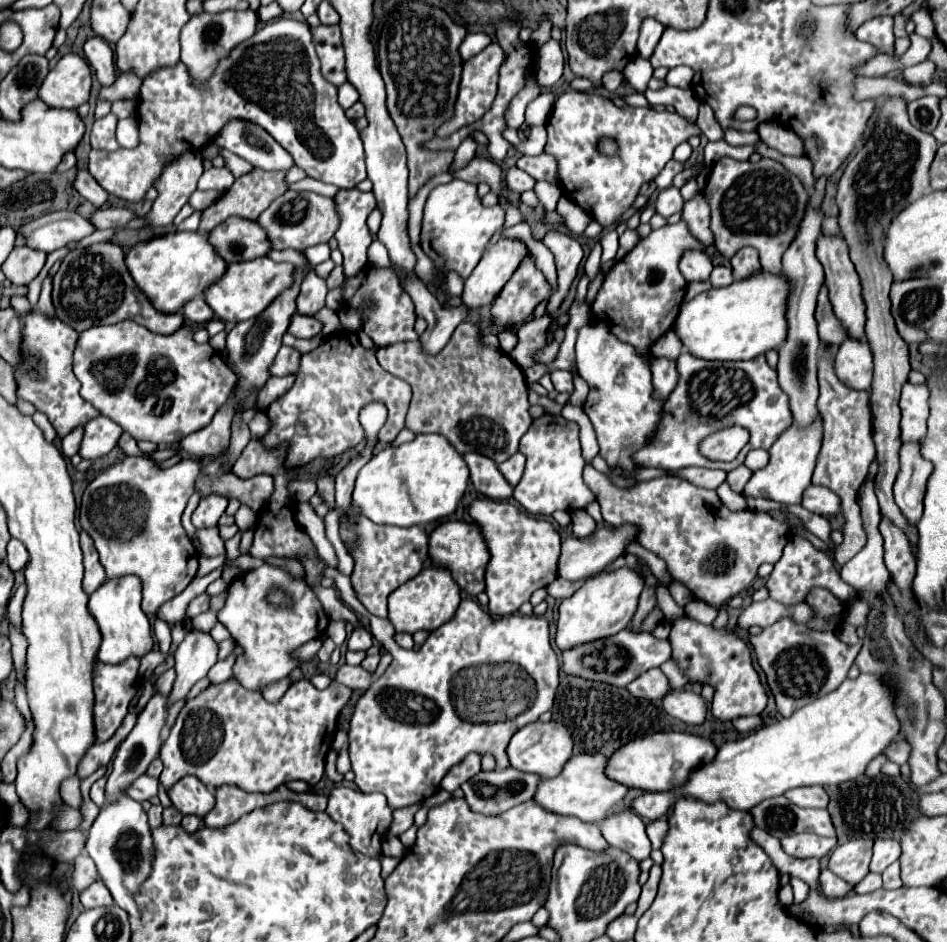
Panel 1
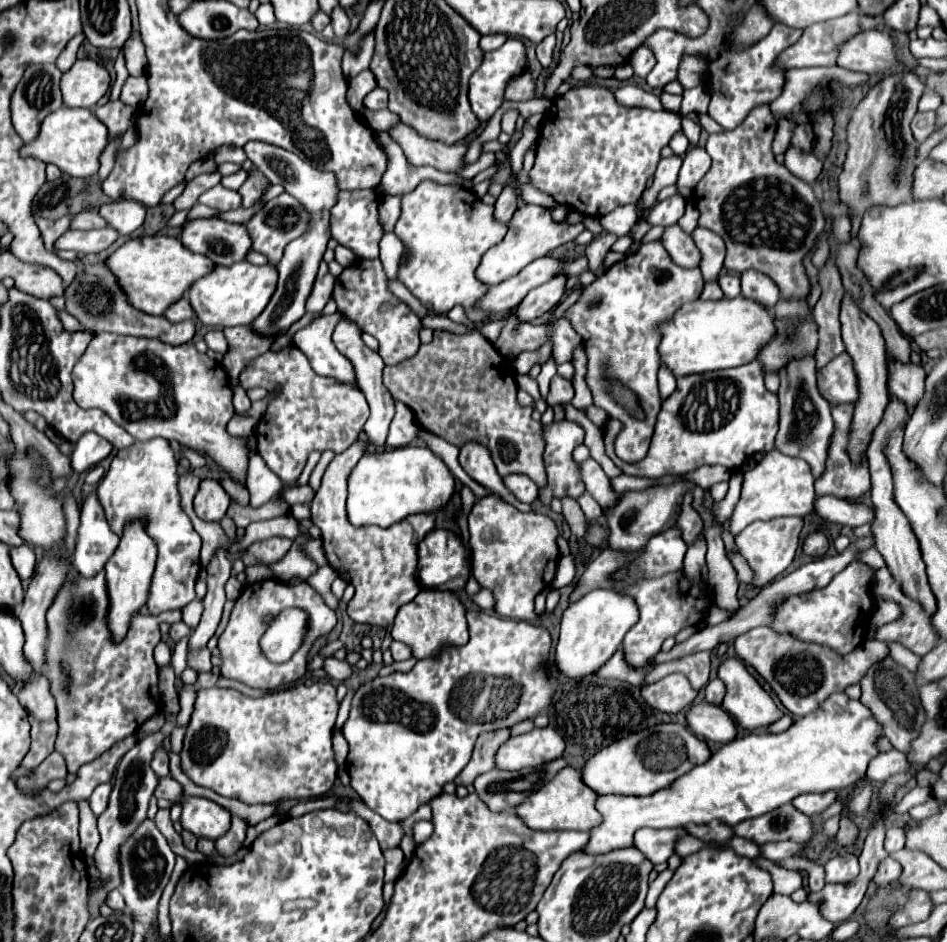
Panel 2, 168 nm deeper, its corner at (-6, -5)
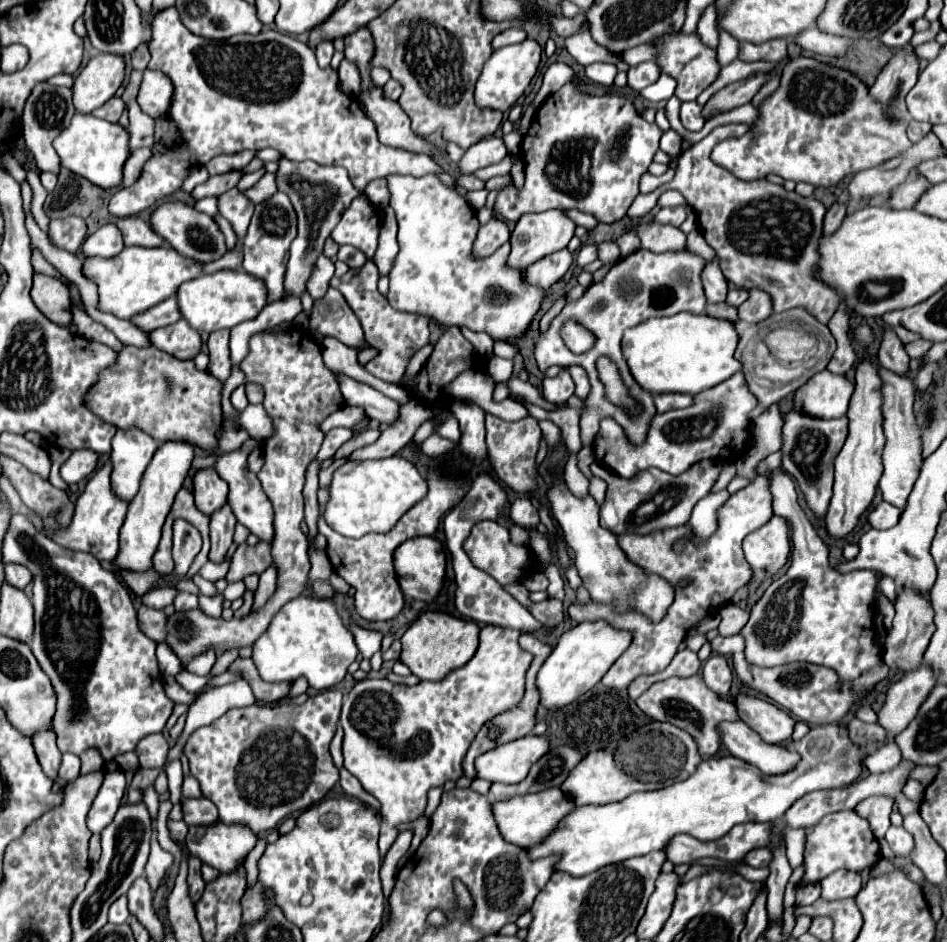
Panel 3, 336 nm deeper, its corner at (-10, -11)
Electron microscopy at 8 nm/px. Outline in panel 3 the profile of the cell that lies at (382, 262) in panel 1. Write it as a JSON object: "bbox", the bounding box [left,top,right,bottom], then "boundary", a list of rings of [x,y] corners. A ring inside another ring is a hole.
{"bbox":[522,248,572,290],"boundary":[[[565,248],[558,251],[558,254],[544,256],[542,260],[528,266],[522,274],[522,280],[526,280],[526,284],[536,284],[536,288],[548,290],[570,268],[572,268],[572,254]]]}

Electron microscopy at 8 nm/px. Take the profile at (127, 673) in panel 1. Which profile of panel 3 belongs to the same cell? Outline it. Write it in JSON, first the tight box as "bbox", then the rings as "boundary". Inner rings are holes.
{"bbox":[2,516,174,762],"boundary":[[[12,516],[10,520],[10,528],[4,536],[4,546],[2,546],[2,554],[4,554],[4,562],[16,562],[16,564],[22,564],[26,568],[30,568],[30,572],[34,574],[34,596],[32,596],[32,604],[34,604],[34,620],[36,620],[36,628],[34,628],[34,640],[32,640],[32,652],[36,656],[36,660],[40,662],[42,670],[50,676],[50,682],[54,686],[54,692],[56,692],[56,698],[58,698],[58,704],[56,704],[56,714],[54,714],[54,730],[56,730],[56,736],[58,736],[58,748],[60,752],[72,752],[76,756],[82,756],[86,750],[94,748],[100,752],[100,756],[108,762],[124,752],[130,752],[130,750],[136,750],[136,744],[138,740],[142,740],[142,736],[148,736],[148,734],[156,734],[156,732],[162,732],[162,728],[166,726],[166,720],[168,716],[172,714],[172,706],[174,702],[164,694],[164,686],[162,686],[162,676],[160,676],[160,670],[158,670],[158,660],[156,660],[156,642],[150,640],[142,630],[140,630],[140,624],[138,624],[138,612],[132,604],[132,598],[130,598],[130,590],[126,588],[126,584],[110,570],[104,570],[102,564],[92,556],[92,554],[86,554],[86,552],[74,552],[74,550],[68,550],[68,548],[62,548],[60,544],[54,544],[54,540],[48,540],[44,536],[44,532],[36,530],[32,522],[28,522],[24,516]]]}

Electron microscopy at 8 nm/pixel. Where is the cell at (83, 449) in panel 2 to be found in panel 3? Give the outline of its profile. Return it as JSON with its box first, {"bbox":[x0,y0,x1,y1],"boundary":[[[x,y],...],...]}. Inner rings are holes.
{"bbox":[60,448,98,484],"boundary":[[[82,448],[72,452],[68,462],[64,462],[64,466],[60,468],[60,474],[66,484],[76,484],[88,478],[96,470],[96,464],[98,464],[98,454],[90,452],[90,448]]]}

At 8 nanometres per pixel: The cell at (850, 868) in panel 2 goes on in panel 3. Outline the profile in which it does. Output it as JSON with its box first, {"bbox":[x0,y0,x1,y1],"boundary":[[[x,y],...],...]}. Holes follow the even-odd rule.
{"bbox":[820,870,862,900],"boundary":[[[850,870],[832,872],[820,884],[822,884],[822,898],[826,898],[826,900],[850,898],[850,896],[856,896],[860,892],[860,888],[862,888],[860,874],[850,872]]]}

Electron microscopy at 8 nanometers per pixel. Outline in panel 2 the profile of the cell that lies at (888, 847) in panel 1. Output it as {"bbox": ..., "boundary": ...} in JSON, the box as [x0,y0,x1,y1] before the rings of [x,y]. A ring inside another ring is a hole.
{"bbox":[884,826,906,852],"boundary":[[[890,826],[888,832],[886,832],[884,848],[886,848],[888,852],[894,852],[894,850],[904,848],[904,844],[906,844],[906,832],[904,832],[904,828],[900,828],[900,826]]]}

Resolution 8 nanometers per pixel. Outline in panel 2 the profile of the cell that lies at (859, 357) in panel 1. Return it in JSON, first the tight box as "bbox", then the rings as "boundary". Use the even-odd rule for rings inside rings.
{"bbox":[816,352,858,404],"boundary":[[[846,352],[828,362],[824,368],[818,368],[816,376],[818,390],[830,404],[848,404],[858,398],[854,366]]]}

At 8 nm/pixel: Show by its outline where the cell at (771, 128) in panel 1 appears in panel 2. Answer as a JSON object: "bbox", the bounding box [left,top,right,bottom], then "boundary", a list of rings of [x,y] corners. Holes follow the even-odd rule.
{"bbox":[786,148,822,182],"boundary":[[[794,148],[786,150],[786,168],[804,182],[814,182],[822,170],[822,160],[812,154],[800,154]]]}

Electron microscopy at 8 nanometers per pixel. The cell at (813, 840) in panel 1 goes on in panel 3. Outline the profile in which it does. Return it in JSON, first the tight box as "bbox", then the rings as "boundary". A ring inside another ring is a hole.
{"bbox":[744,848,774,868],"boundary":[[[756,848],[756,850],[748,852],[744,860],[746,860],[746,864],[748,864],[748,866],[764,868],[764,866],[768,866],[768,864],[770,864],[772,856],[774,856],[774,854],[770,852],[770,848]]]}

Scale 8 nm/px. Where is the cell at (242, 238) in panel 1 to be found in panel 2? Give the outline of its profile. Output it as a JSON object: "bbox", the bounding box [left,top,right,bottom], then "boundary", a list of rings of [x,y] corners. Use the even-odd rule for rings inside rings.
{"bbox":[180,218,250,266],"boundary":[[[196,218],[186,220],[180,232],[182,244],[212,258],[214,264],[230,266],[242,262],[250,250],[250,238],[242,224],[228,224],[220,218]]]}

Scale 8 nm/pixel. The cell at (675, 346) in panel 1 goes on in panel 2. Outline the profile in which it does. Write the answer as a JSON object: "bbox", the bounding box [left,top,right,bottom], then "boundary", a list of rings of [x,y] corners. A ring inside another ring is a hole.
{"bbox":[658,370,676,400],"boundary":[[[668,370],[658,372],[658,388],[660,388],[660,398],[666,400],[674,390],[676,390],[676,378]]]}

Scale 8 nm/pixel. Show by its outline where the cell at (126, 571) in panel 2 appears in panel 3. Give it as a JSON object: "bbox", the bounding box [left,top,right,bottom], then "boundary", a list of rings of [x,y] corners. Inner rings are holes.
{"bbox":[101,442,194,574],"boundary":[[[164,442],[156,450],[150,466],[144,472],[140,492],[130,502],[124,526],[120,528],[120,552],[118,552],[116,560],[101,562],[103,568],[112,570],[116,574],[122,570],[128,570],[128,572],[152,570],[152,558],[158,550],[162,526],[170,512],[170,504],[174,502],[174,496],[182,488],[182,482],[190,470],[192,458],[194,458],[194,446],[190,446],[186,442]]]}

